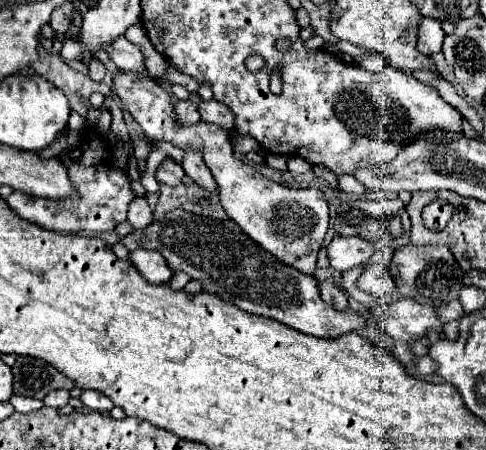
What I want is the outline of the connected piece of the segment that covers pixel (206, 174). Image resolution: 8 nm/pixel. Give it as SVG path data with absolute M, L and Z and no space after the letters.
M184 151L184 159L182 159L182 167L186 171L186 175L198 183L202 189L214 193L218 187L216 187L216 181L212 179L212 173L208 171L202 155L198 155L198 151Z

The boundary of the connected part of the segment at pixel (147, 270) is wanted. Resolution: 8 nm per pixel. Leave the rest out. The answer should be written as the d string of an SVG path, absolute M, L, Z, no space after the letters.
M136 249L130 251L130 261L138 267L138 271L156 285L168 283L172 277L172 271L166 263L166 259L158 251L148 251L148 249Z

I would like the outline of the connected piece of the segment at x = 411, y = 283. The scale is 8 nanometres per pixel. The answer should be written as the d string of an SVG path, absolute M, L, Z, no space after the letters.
M406 245L394 251L392 265L390 265L390 275L396 283L396 289L400 291L402 297L414 299L416 303L430 305L430 307L440 307L448 301L458 299L458 293L462 289L462 277L464 271L458 267L456 257L452 251L444 245L440 247L416 247L416 245Z

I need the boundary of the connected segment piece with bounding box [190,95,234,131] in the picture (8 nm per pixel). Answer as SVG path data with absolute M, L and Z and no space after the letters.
M192 95L190 99L198 101L202 121L214 123L214 125L218 125L226 131L234 131L234 113L228 111L228 107L224 107L222 103L216 103L214 99L212 101L202 101L198 95Z

